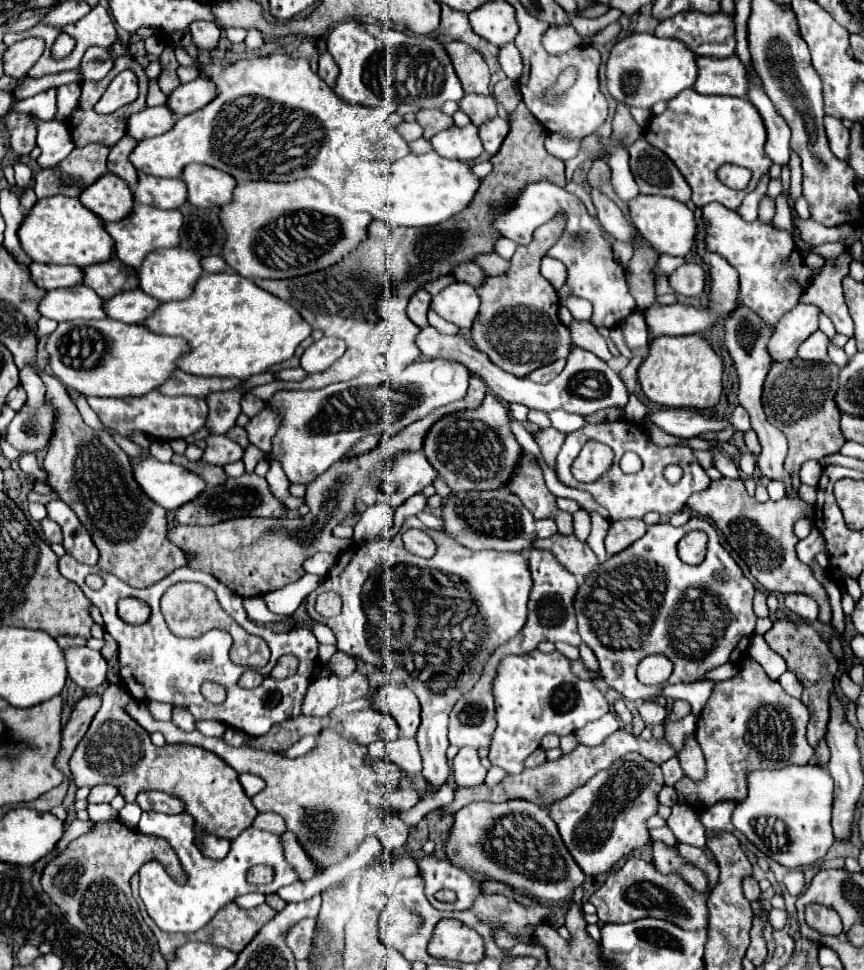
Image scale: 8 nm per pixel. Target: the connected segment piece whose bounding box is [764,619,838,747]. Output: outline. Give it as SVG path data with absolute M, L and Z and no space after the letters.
M776 619L774 627L764 635L768 647L776 653L780 653L792 673L798 675L798 679L804 685L802 701L810 709L810 725L808 725L808 743L816 747L824 735L826 735L826 723L828 723L828 693L834 687L834 675L838 671L838 659L830 653L826 643L818 637L818 633L806 625L806 623L792 623L786 619Z

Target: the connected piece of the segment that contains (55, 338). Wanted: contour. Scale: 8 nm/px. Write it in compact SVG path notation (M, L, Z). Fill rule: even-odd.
M112 319L66 321L46 341L46 353L54 375L84 397L140 397L156 389L176 369L176 357L188 345L180 337L166 337L142 325L126 325ZM64 345L64 353L62 353ZM64 357L64 363L62 363Z

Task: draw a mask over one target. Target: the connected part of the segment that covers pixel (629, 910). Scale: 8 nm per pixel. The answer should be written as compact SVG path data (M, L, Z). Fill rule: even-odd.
M680 843L680 857L702 869L708 877L708 887L706 891L696 891L690 887L678 873L668 873L662 875L654 863L630 857L626 865L614 873L608 875L604 885L596 889L590 895L590 903L596 907L596 913L600 917L600 923L630 923L636 919L652 917L652 919L664 919L670 921L682 929L706 929L708 927L708 897L712 889L718 885L718 867L714 861L710 861L702 849L694 845Z

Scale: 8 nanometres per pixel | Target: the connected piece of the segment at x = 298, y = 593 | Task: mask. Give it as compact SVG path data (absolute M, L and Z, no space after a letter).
M304 575L300 581L290 583L286 587L280 587L276 591L268 591L262 595L264 603L268 605L268 609L272 613L278 615L292 615L298 605L302 603L302 599L314 591L320 585L320 577L318 575Z

